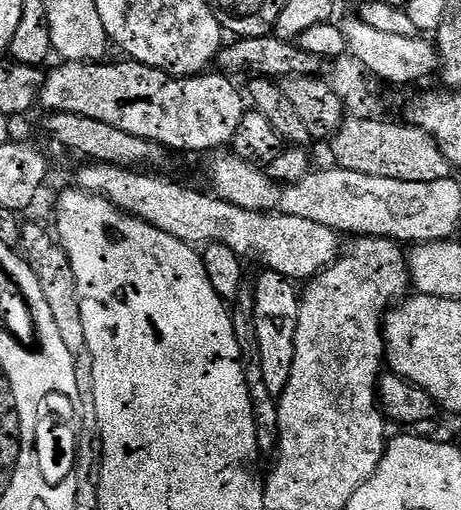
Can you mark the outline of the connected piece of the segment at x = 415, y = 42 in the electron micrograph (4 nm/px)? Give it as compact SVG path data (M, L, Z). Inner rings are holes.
M352 17L342 23L342 30L348 42L348 51L358 57L365 65L369 76L385 79L388 83L416 83L441 66L442 60L438 48L428 37L398 37L398 33L381 33L371 25Z

